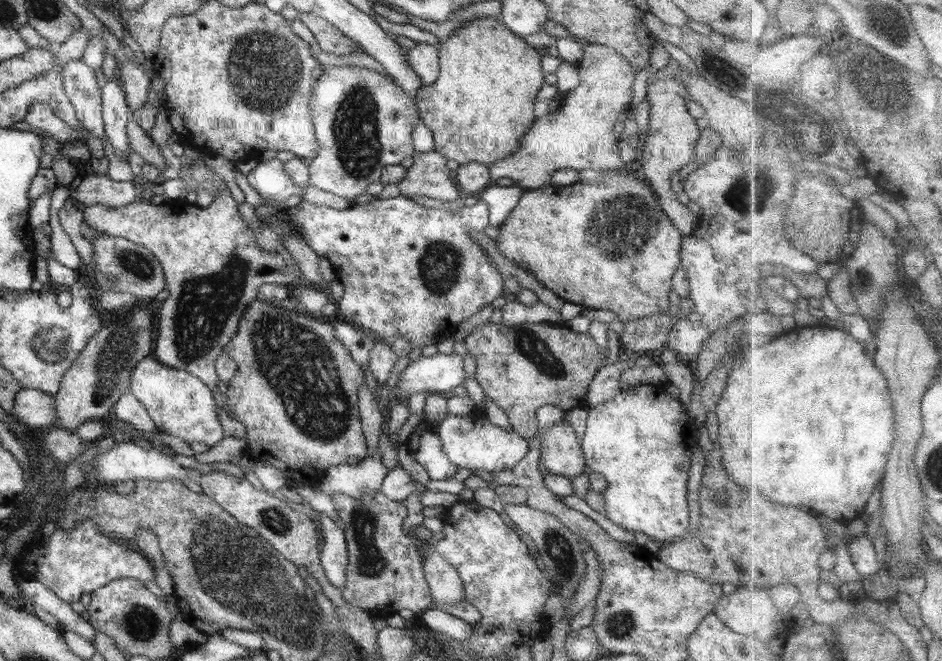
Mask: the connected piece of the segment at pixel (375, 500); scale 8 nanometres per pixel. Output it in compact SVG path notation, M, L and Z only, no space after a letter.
M381 490L358 499L344 494L332 498L345 533L349 561L346 583L337 593L350 608L361 608L373 617L382 618L404 608L417 615L432 608L434 600L423 572L425 551L416 537L402 529L407 506L390 500Z

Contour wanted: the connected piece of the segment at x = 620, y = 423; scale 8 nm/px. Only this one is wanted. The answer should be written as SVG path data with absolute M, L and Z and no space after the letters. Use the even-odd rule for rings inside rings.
M662 383L621 389L611 401L587 408L587 428L580 439L586 465L604 476L608 482L603 493L605 516L616 526L630 533L642 532L660 544L674 544L686 536L690 520L687 504L688 470L698 447L698 427Z

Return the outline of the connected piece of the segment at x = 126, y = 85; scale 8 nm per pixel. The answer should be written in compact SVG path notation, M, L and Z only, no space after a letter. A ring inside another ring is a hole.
M132 62L118 63L117 72L121 78L128 106L132 111L142 108L148 103L148 90L151 88L151 79L144 69Z

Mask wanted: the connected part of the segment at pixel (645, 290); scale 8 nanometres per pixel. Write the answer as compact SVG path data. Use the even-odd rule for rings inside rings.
M627 169L618 171L604 171L603 181L596 182L581 182L574 183L570 186L548 185L538 190L526 190L520 196L518 206L508 214L508 218L498 226L501 236L496 240L496 246L502 254L514 262L514 264L528 271L534 278L563 298L565 301L581 304L586 310L609 310L616 313L618 320L626 322L638 318L652 316L654 314L667 313L669 310L670 301L668 301L668 292L672 289L672 275L676 272L682 261L681 240L682 233L674 226L674 223L668 215L662 210L657 195L652 192L648 186L640 182L640 179L632 177Z

